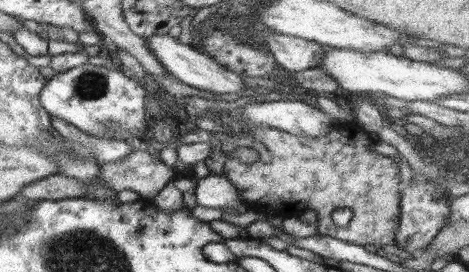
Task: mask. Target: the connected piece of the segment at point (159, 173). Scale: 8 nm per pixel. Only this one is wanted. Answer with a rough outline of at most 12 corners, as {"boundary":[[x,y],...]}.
{"boundary":[[137,150],[99,162],[102,185],[152,201],[174,167]]}

